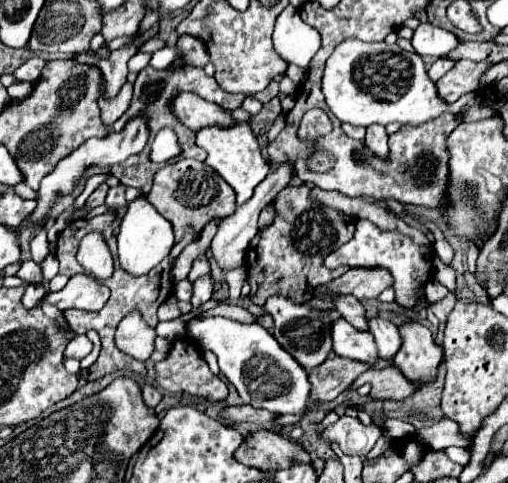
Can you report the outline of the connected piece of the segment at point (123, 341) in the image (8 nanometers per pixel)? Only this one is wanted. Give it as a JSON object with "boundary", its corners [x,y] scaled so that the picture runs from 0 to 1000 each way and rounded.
{"boundary":[[[274,648],[250,652],[226,689],[226,714],[234,727],[285,747],[301,731],[301,706],[305,706],[305,681],[293,677]]]}

